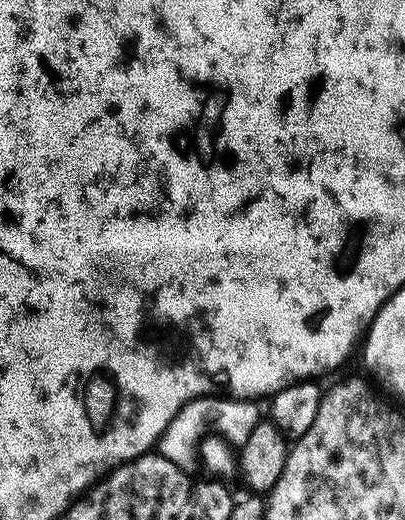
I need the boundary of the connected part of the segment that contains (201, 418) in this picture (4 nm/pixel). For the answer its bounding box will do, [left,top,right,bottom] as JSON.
[158,396,261,470]

